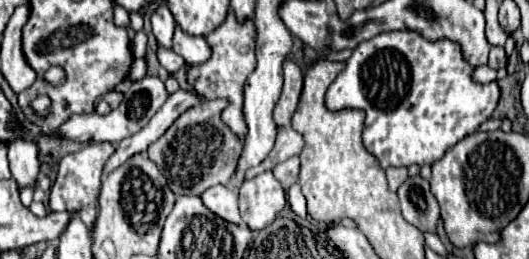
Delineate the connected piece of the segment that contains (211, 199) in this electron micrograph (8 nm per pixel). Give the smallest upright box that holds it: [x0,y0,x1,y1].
[201,185,243,225]

